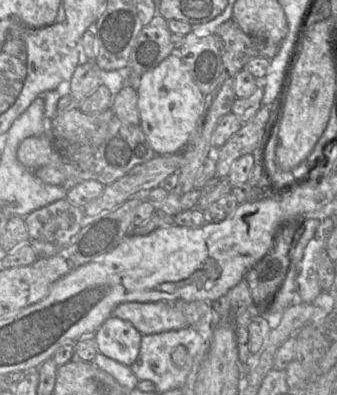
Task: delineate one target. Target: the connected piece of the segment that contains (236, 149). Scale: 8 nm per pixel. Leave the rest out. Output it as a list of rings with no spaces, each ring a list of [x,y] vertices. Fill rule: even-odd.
[[[261,106],[256,115],[241,129],[232,135],[229,140],[218,148],[216,175],[227,178],[231,165],[239,157],[252,154],[263,137],[265,126],[271,116],[270,106]]]

